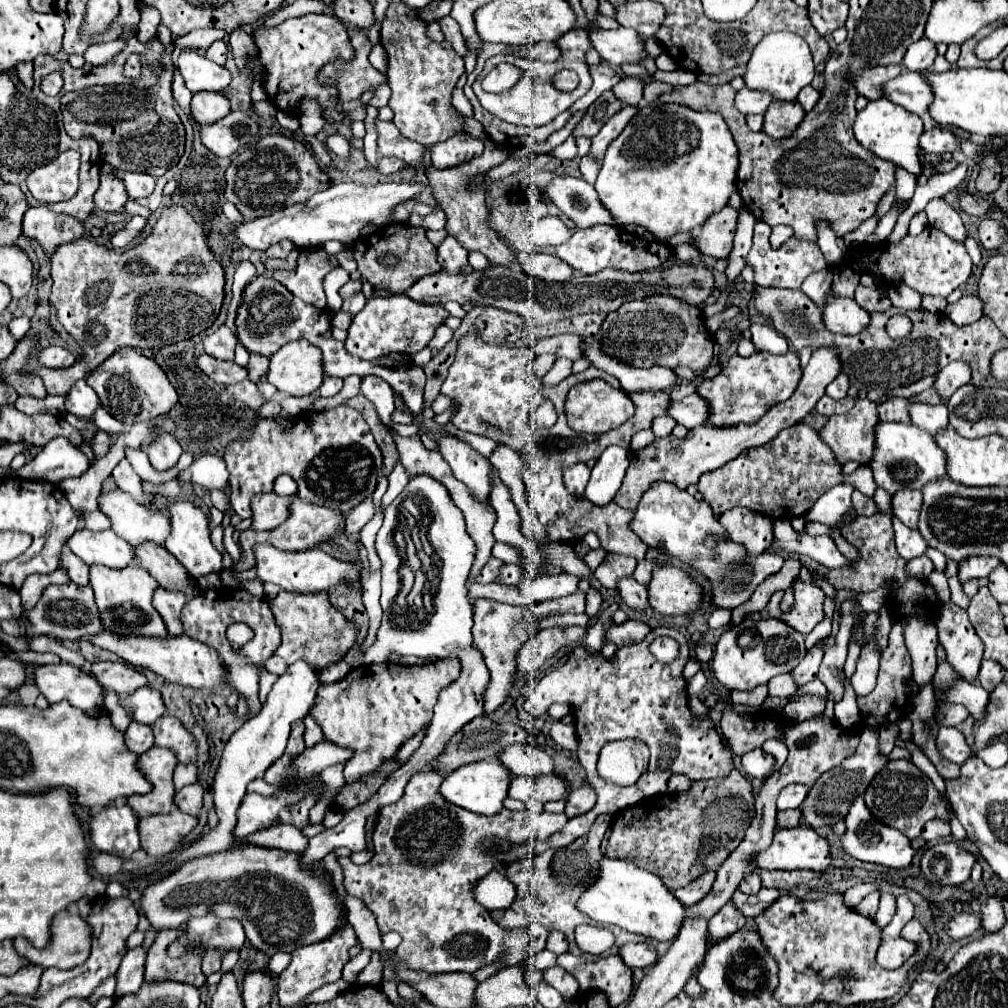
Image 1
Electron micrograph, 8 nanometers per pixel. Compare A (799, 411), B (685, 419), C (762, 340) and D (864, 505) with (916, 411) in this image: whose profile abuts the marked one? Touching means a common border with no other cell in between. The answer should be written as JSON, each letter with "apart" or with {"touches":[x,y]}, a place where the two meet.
{"A":"apart","B":"apart","C":"apart","D":"apart"}

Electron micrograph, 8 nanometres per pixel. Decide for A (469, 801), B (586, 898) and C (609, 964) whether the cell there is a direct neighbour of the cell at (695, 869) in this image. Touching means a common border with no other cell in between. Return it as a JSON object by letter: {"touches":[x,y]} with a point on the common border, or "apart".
{"A":"apart","B":{"touches":[641,868]},"C":"apart"}

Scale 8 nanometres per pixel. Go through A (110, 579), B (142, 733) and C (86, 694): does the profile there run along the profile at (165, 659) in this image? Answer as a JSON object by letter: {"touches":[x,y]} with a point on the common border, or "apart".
{"A":{"touches":[135,635]},"B":"apart","C":"apart"}

